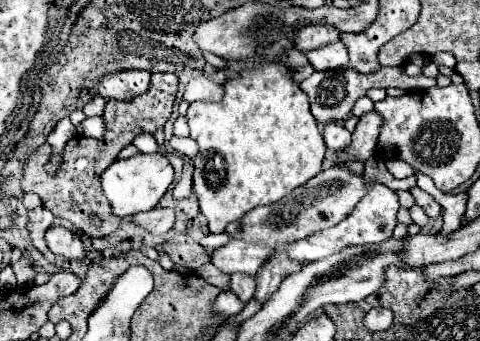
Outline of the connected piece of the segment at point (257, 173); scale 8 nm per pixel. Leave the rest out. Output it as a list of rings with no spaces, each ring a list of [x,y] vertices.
[[[267,62],[257,68],[241,70],[235,80],[223,84],[223,98],[219,102],[193,102],[187,112],[187,124],[191,128],[191,138],[199,146],[193,190],[213,234],[225,232],[229,222],[235,222],[257,206],[273,204],[305,184],[321,170],[327,152],[323,134],[309,110],[307,94],[293,82],[291,72],[281,62]]]

